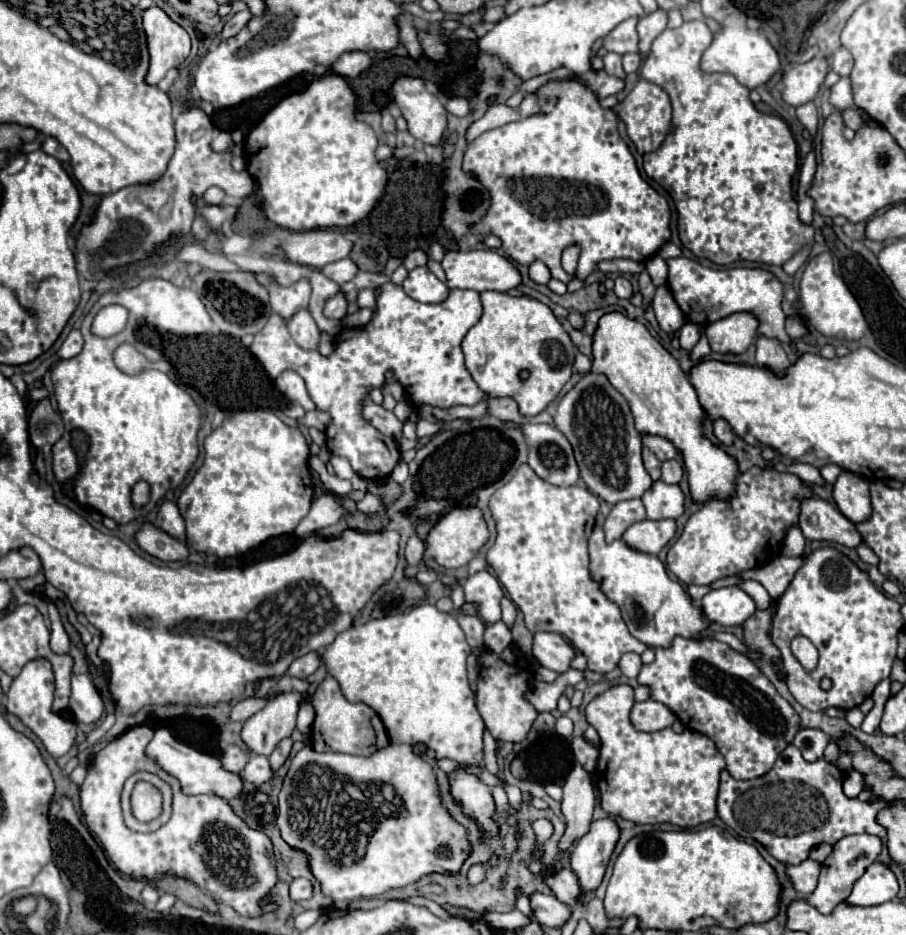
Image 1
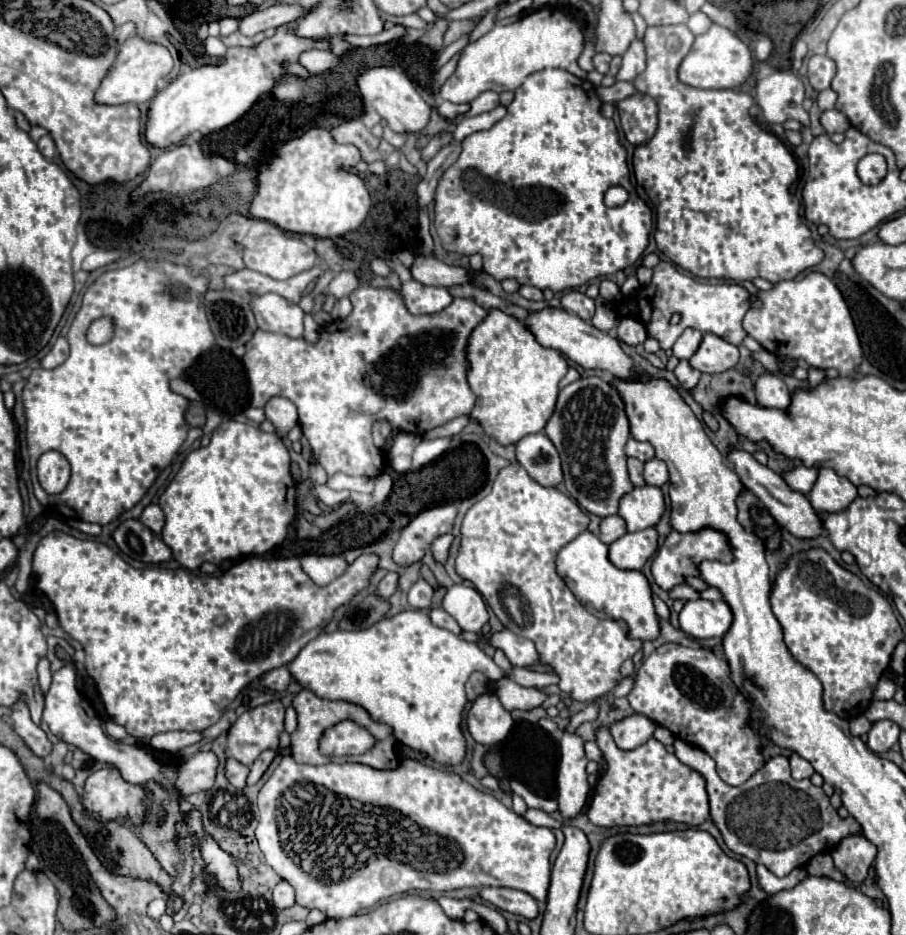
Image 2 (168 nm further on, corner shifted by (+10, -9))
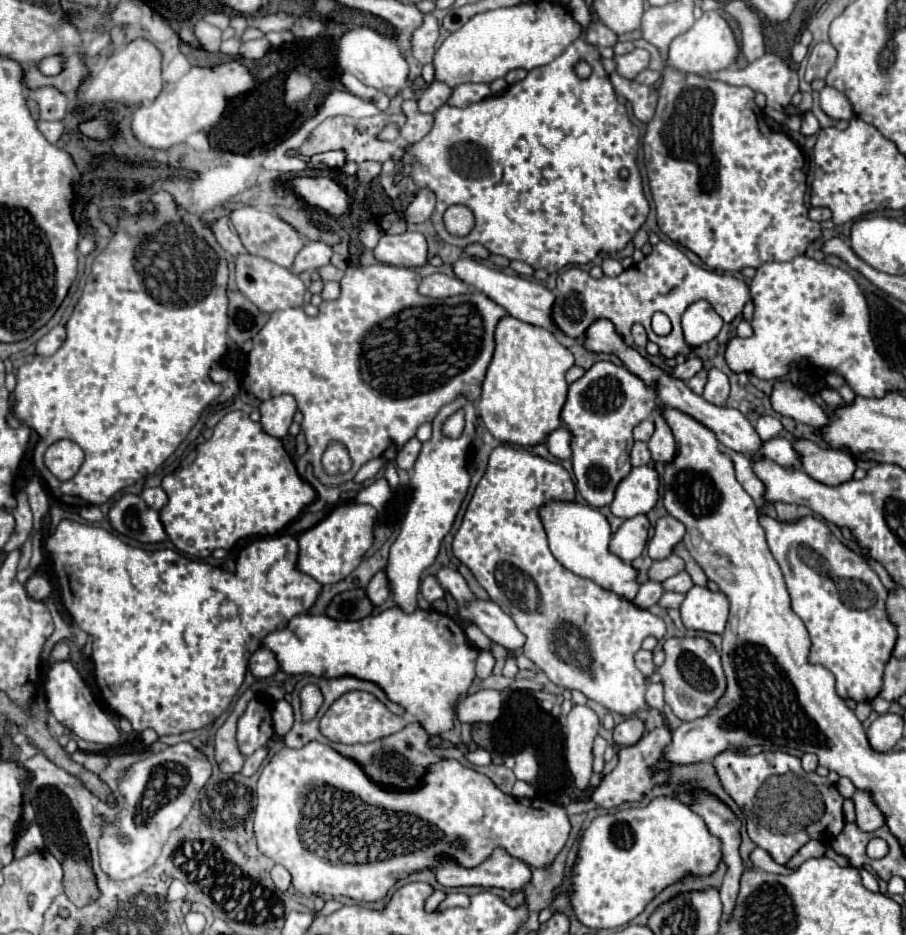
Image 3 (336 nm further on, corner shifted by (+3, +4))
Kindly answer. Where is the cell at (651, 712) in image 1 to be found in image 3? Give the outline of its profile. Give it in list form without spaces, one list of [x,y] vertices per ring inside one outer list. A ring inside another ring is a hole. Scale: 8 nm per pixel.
[[[628,718],[614,728],[614,744],[616,746],[632,746],[642,738],[644,724],[638,718]]]

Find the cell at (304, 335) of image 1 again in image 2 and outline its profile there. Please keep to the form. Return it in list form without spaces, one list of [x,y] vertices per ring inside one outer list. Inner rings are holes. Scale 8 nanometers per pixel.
[[[279,295],[251,297],[251,307],[259,329],[283,333],[287,337],[303,337],[303,311],[299,305],[291,305]]]

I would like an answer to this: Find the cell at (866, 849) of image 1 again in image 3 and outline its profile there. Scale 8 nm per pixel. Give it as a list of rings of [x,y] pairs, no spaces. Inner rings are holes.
[[[856,790],[852,796],[852,802],[856,808],[856,824],[860,826],[860,830],[872,832],[872,830],[878,830],[880,826],[884,826],[884,814],[872,800],[872,792]]]

